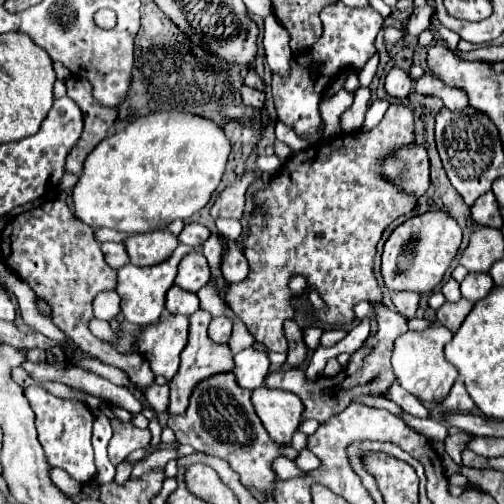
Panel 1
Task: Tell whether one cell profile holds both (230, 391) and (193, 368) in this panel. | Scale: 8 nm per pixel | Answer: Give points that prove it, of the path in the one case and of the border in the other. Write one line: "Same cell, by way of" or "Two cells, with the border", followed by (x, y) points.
Two cells, with the border (171, 415), (181, 416), (186, 413), (195, 387), (200, 382), (215, 375), (233, 372)

